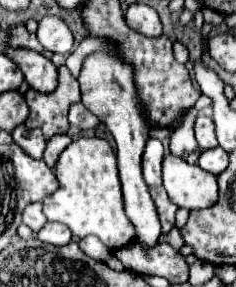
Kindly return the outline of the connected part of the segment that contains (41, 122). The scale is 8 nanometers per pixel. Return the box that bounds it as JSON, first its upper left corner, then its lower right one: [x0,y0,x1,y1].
[24,66,80,138]

